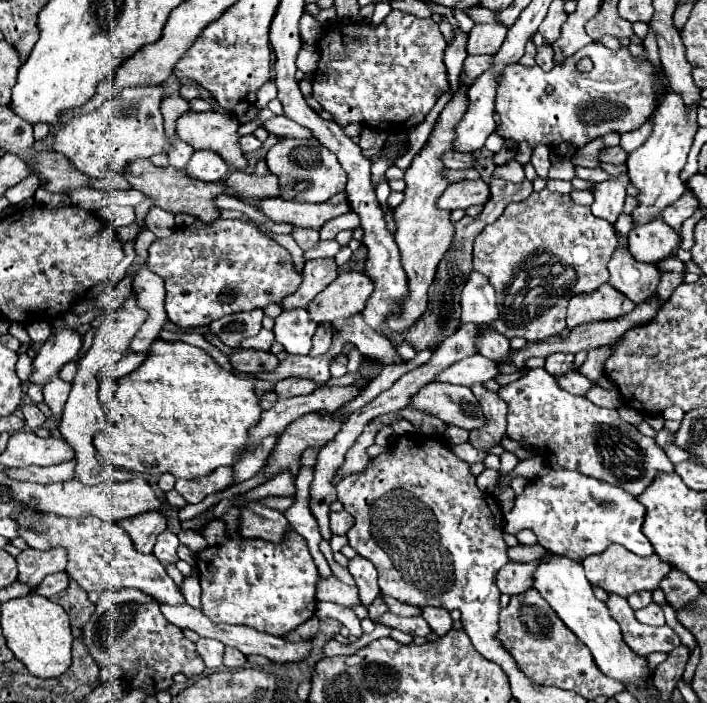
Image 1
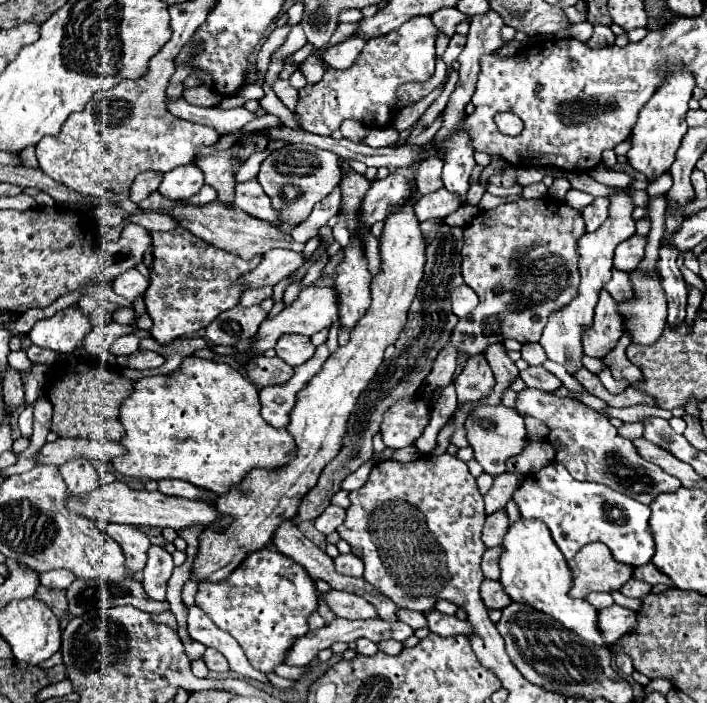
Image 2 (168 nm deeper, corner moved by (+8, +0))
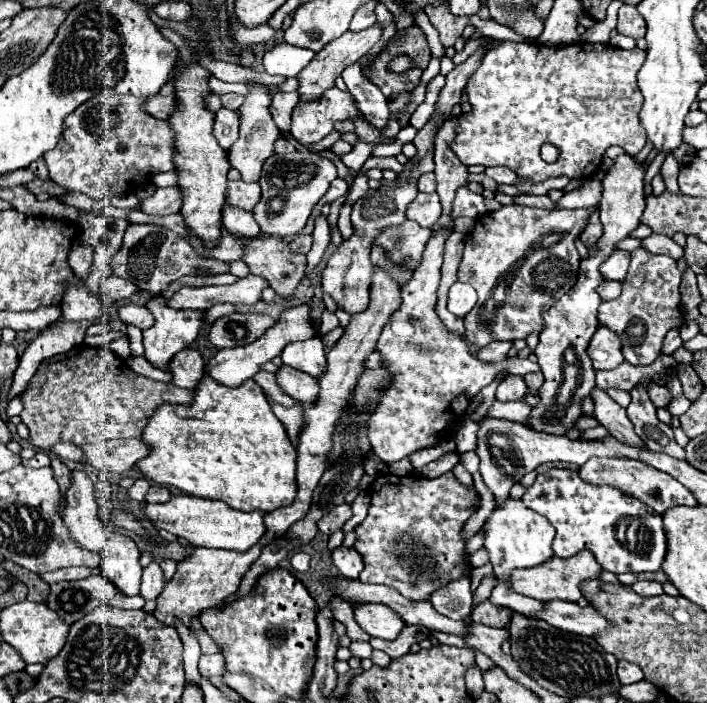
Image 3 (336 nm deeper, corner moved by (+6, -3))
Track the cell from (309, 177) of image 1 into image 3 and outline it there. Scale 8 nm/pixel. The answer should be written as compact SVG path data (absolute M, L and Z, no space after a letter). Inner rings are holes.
M299 149L297 153L271 155L263 163L263 171L259 179L261 199L251 211L261 231L271 237L285 237L285 235L299 233L305 227L313 207L327 193L335 177L337 177L335 165L329 159L321 157L319 153Z

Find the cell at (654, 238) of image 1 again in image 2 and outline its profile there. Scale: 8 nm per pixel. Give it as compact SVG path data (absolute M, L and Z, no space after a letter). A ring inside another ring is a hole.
M633 234L631 238L627 238L617 246L613 266L623 272L633 272L645 256L645 246L647 246L647 236Z

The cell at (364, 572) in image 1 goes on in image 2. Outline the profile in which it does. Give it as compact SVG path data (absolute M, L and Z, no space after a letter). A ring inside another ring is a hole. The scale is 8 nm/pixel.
M341 554L335 558L335 568L339 574L345 574L345 576L363 576L365 572L365 564L363 560L359 560L355 554Z

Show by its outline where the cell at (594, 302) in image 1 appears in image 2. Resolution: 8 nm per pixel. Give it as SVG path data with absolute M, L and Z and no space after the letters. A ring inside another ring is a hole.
M607 290L599 292L599 302L595 306L595 318L583 328L583 352L587 356L601 358L615 348L623 334L623 318L617 310L617 302L611 300Z

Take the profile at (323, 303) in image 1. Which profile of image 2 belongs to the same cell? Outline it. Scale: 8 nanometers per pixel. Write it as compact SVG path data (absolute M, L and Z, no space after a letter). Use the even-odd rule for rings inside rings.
M311 286L311 288L303 288L297 296L297 300L283 308L279 316L271 318L271 320L265 320L259 328L259 336L257 336L257 342L251 346L251 350L255 352L255 356L263 354L265 350L273 348L277 338L281 334L305 334L305 336L311 336L323 328L329 328L335 320L339 318L339 292L333 288L333 286Z

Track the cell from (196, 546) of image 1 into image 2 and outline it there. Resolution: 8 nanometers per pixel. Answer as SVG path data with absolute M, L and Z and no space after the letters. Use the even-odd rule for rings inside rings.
M189 579L182 590L182 600L184 604L189 608L195 604L195 595L198 591L198 583L194 579Z

